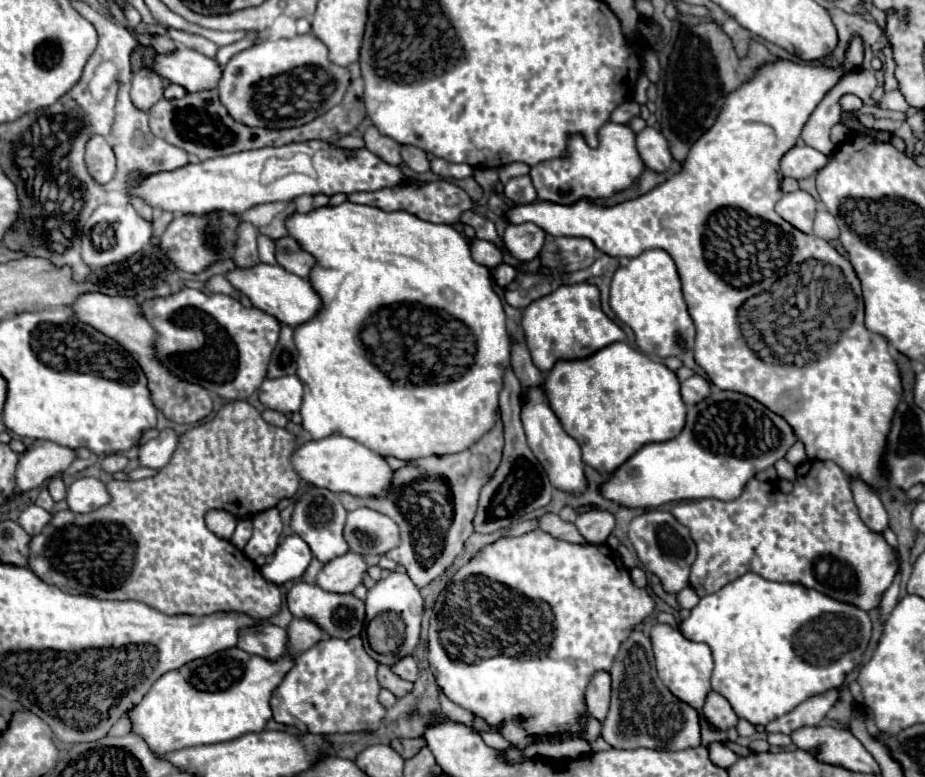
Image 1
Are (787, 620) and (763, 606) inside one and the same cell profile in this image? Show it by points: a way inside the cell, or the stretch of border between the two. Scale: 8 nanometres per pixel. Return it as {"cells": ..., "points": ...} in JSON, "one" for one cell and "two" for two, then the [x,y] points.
{"cells":"one","points":[[775,617]]}

